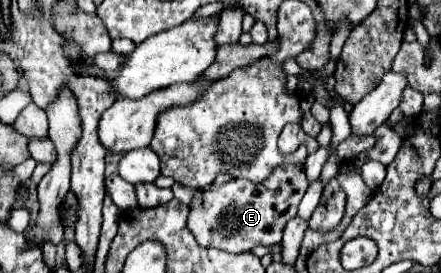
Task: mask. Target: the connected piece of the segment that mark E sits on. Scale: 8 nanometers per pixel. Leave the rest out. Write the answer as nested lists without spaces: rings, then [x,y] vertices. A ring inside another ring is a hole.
[[[290,163],[278,165],[262,183],[234,179],[222,187],[208,185],[194,193],[186,225],[202,247],[216,247],[228,253],[244,253],[256,245],[272,247],[282,241],[282,231],[298,213],[298,205],[306,189],[308,179],[304,167]]]

